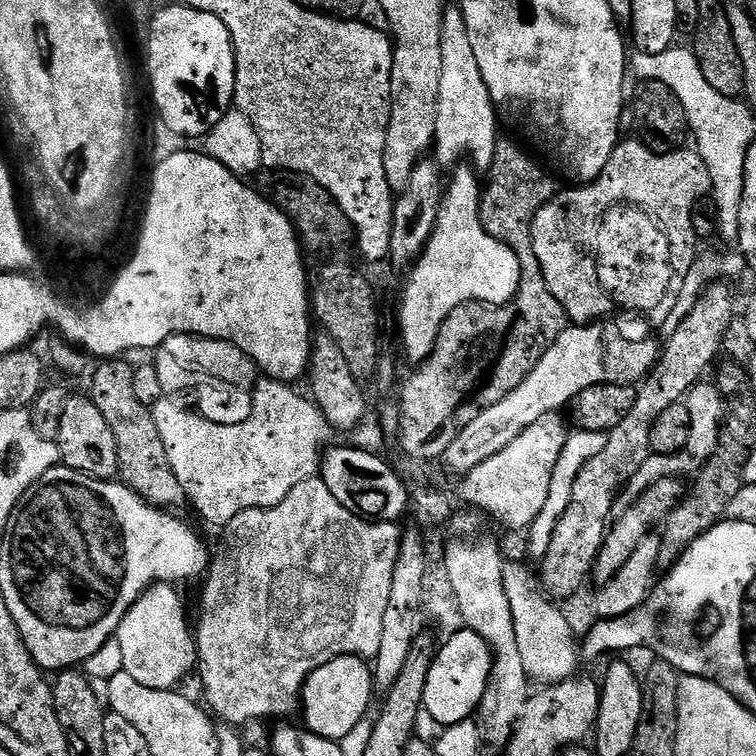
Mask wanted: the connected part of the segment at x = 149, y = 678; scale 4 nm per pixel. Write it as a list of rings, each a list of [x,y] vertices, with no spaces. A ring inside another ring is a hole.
[[[168,582],[153,584],[126,614],[118,633],[125,658],[124,671],[138,678],[142,686],[167,692],[179,689],[179,684],[191,672],[193,675],[198,664],[193,625],[188,625],[184,604],[172,588],[175,587]]]

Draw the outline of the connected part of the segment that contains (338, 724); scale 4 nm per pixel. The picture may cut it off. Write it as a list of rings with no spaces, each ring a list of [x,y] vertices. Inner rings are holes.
[[[343,656],[311,672],[302,693],[303,723],[308,731],[339,742],[358,726],[358,722],[366,719],[372,704],[372,672],[368,664],[362,656]]]

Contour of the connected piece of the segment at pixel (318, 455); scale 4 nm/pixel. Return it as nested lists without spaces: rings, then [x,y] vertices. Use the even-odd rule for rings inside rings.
[[[271,378],[265,379],[263,382],[257,383],[256,386],[256,402],[252,407],[252,417],[248,419],[246,422],[242,422],[241,424],[219,424],[218,422],[214,422],[213,420],[207,420],[204,416],[200,415],[199,411],[191,410],[192,412],[187,412],[186,409],[183,408],[182,405],[179,404],[179,399],[176,398],[164,398],[168,400],[160,400],[157,404],[154,404],[153,409],[153,416],[156,419],[156,425],[160,430],[160,437],[162,438],[164,444],[167,446],[167,454],[168,454],[168,461],[170,462],[170,466],[174,470],[174,474],[178,474],[178,480],[182,482],[182,486],[184,487],[185,495],[187,499],[190,501],[192,500],[192,504],[194,507],[197,508],[198,511],[201,512],[202,515],[205,516],[206,519],[209,520],[212,524],[220,524],[219,526],[227,526],[234,518],[238,518],[238,514],[242,514],[242,510],[250,510],[251,508],[269,508],[270,506],[278,506],[278,502],[282,502],[282,498],[286,498],[286,494],[290,494],[290,490],[294,490],[294,486],[298,486],[298,482],[306,482],[307,480],[313,479],[321,471],[322,468],[322,457],[326,451],[326,445],[329,443],[328,440],[328,432],[330,433],[330,425],[326,417],[324,417],[323,412],[320,411],[319,408],[316,407],[315,403],[307,395],[304,396],[300,392],[295,392],[293,385],[288,382],[281,382],[279,380],[274,380]]]

